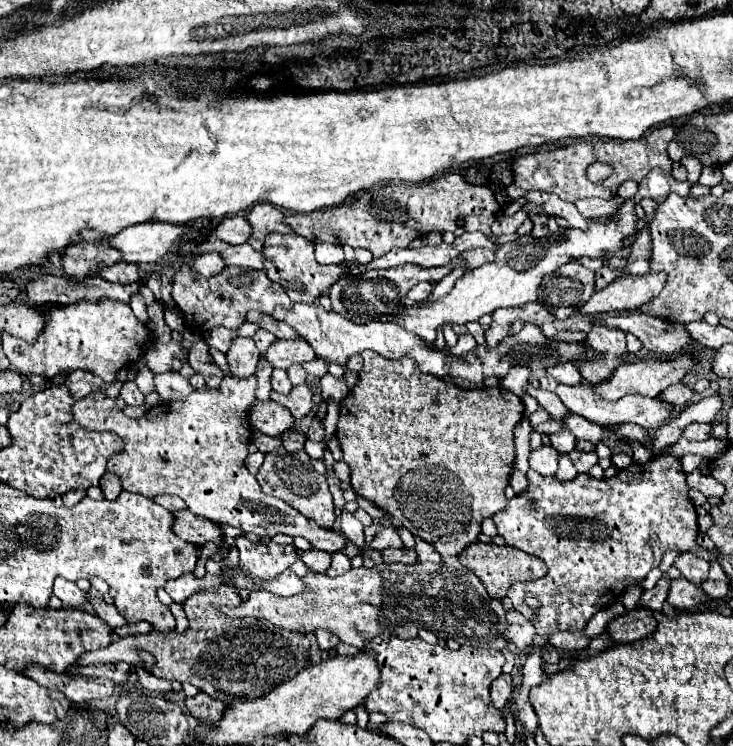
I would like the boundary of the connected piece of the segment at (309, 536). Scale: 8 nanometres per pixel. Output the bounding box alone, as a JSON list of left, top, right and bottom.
[72,374,348,552]

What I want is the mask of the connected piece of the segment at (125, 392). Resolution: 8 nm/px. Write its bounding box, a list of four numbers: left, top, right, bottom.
[120,382,144,406]

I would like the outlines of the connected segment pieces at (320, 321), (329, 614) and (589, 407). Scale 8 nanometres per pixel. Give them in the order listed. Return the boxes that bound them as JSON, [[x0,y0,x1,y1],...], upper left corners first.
[[272,302,448,376],[230,562,508,650],[540,374,672,430]]

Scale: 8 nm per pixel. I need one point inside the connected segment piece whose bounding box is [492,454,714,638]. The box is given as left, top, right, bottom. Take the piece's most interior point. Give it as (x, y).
(614, 534)

